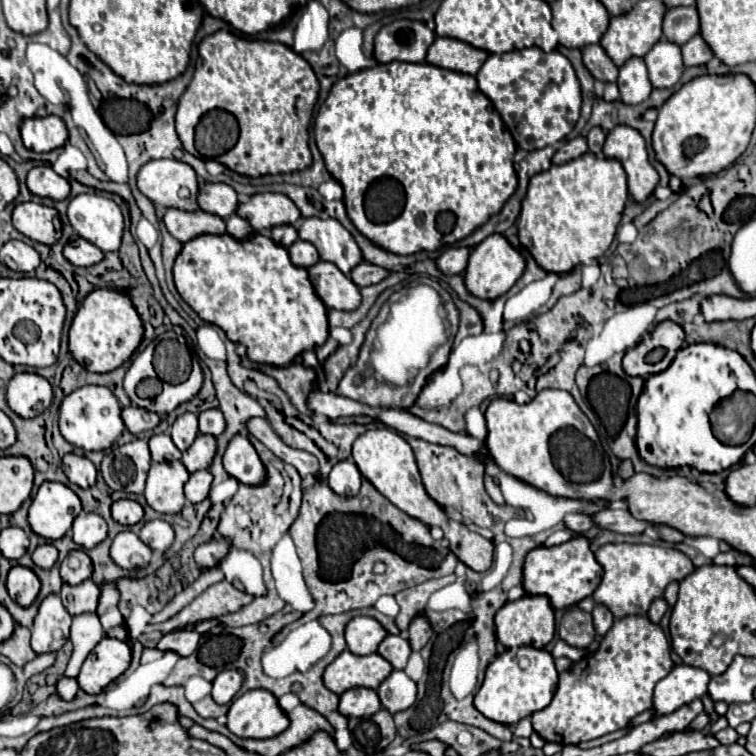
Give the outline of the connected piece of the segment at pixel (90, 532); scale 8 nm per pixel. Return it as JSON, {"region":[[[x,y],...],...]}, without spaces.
{"region":[[[79,513],[73,521],[73,541],[83,549],[93,549],[107,537],[107,523],[97,513]]]}

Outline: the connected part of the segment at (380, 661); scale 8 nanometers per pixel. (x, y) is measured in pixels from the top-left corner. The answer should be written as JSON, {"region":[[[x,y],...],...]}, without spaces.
{"region":[[[345,649],[333,663],[327,665],[323,673],[323,683],[329,691],[337,695],[353,687],[377,689],[389,677],[391,671],[391,663],[385,661],[379,653],[359,657]]]}

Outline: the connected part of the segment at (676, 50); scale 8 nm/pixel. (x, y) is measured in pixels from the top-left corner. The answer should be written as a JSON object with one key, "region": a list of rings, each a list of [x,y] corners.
{"region":[[[665,39],[657,41],[653,49],[643,57],[649,81],[655,89],[669,89],[673,87],[683,73],[683,59],[681,59],[681,47],[675,43],[669,43]]]}

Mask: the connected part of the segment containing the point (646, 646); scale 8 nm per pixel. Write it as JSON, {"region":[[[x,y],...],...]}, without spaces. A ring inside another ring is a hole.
{"region":[[[647,617],[619,619],[613,623],[609,633],[603,637],[597,653],[585,655],[569,671],[559,675],[559,685],[553,695],[553,701],[545,709],[531,715],[533,729],[545,741],[555,741],[559,745],[579,745],[583,741],[597,739],[601,735],[623,729],[635,715],[651,709],[653,687],[657,681],[661,681],[665,675],[669,675],[671,669],[673,669],[673,661],[671,661],[669,641],[659,625],[651,623]]]}

